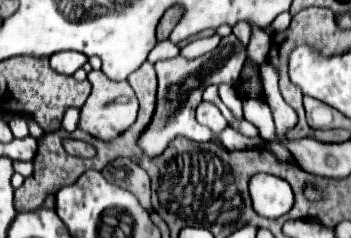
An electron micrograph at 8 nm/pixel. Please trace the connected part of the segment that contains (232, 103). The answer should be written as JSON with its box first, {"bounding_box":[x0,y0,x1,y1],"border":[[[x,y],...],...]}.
{"bounding_box":[219,84,243,118],"border":[[[221,84],[221,86],[219,86],[219,96],[221,96],[223,104],[225,104],[237,118],[243,118],[241,96],[237,94],[237,90],[235,90],[231,84]]]}

